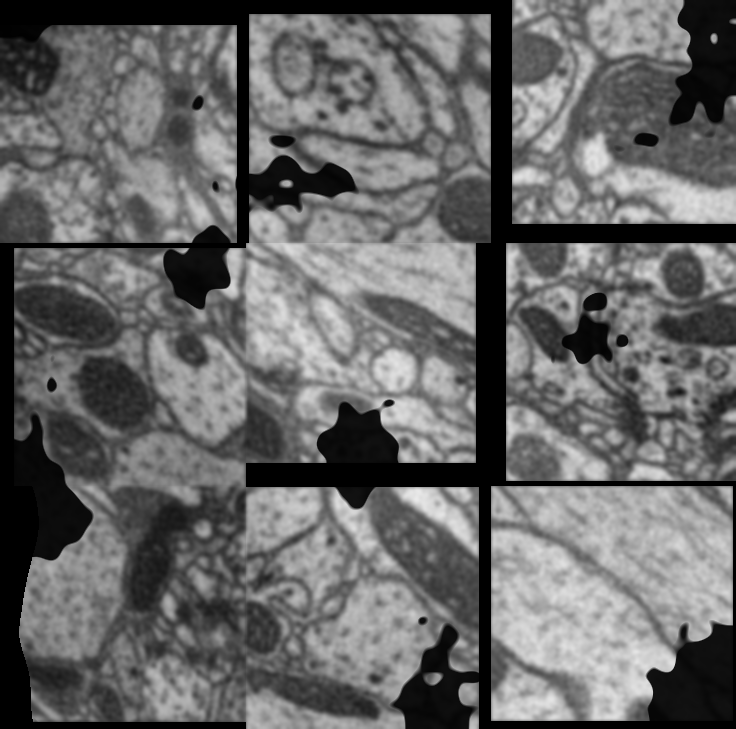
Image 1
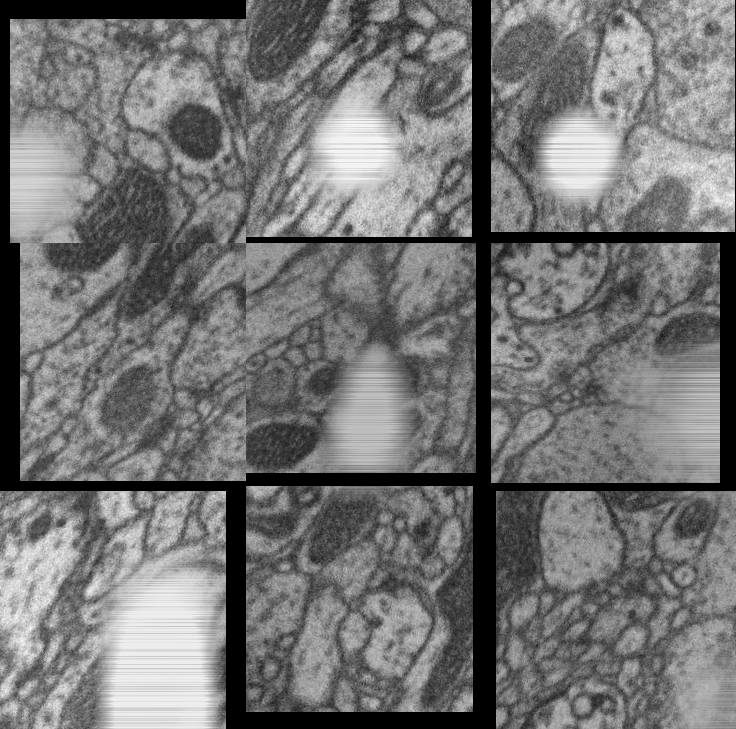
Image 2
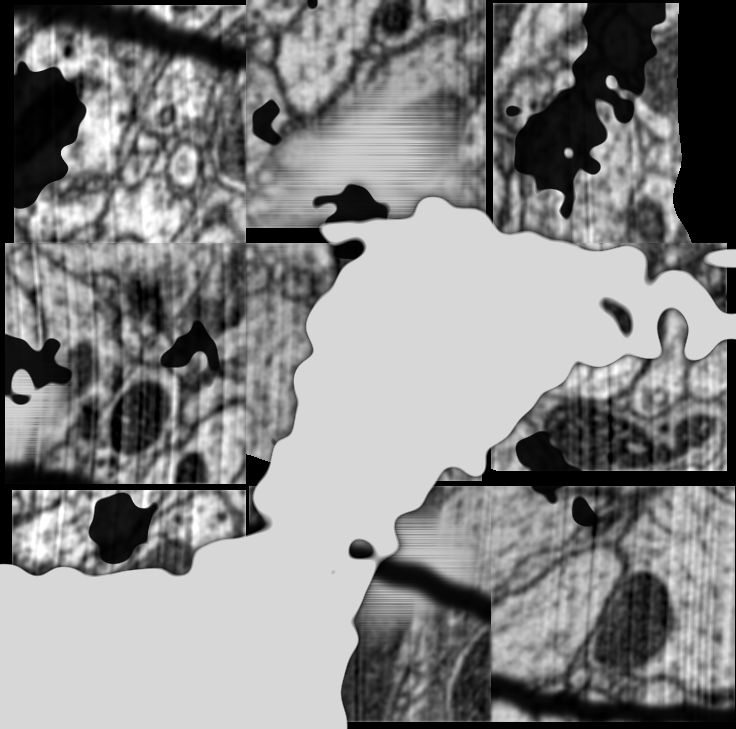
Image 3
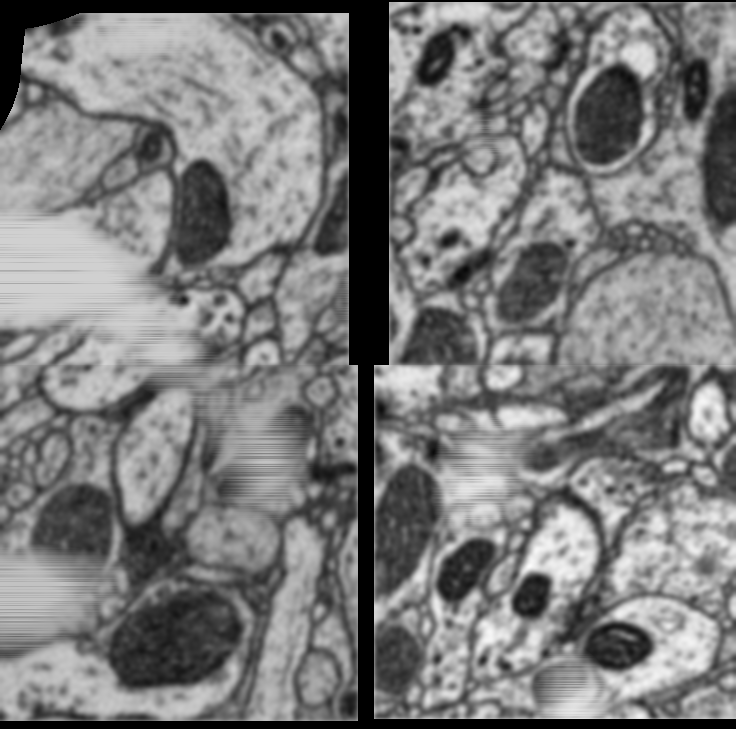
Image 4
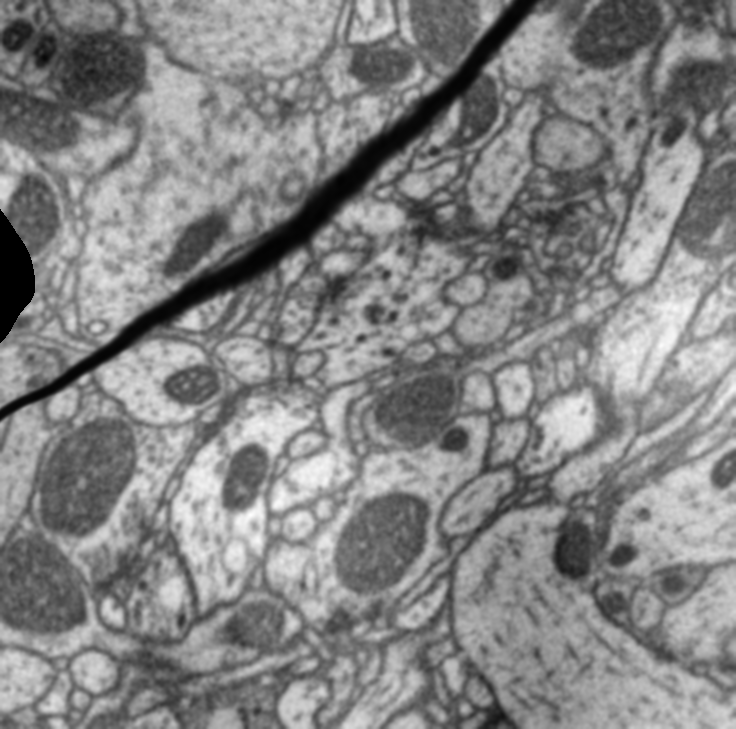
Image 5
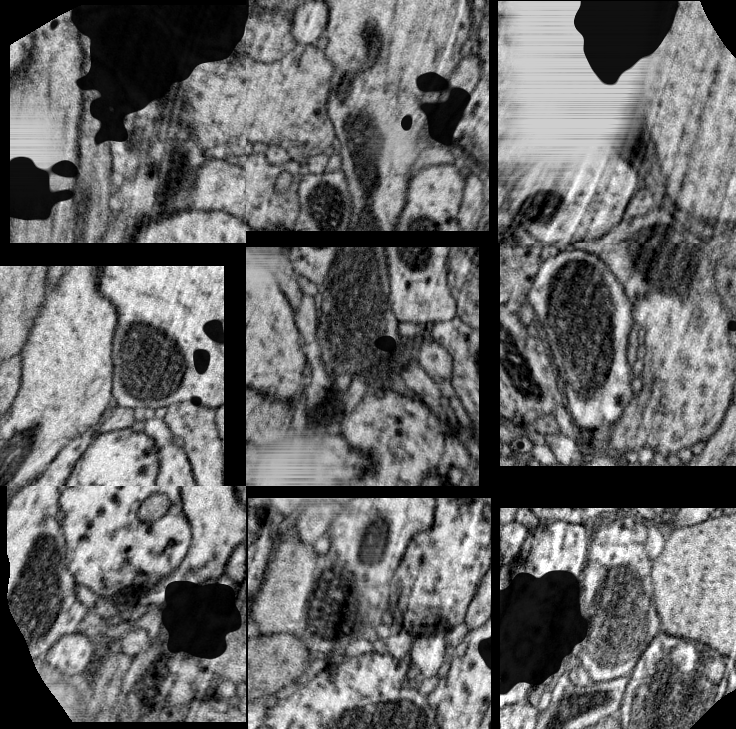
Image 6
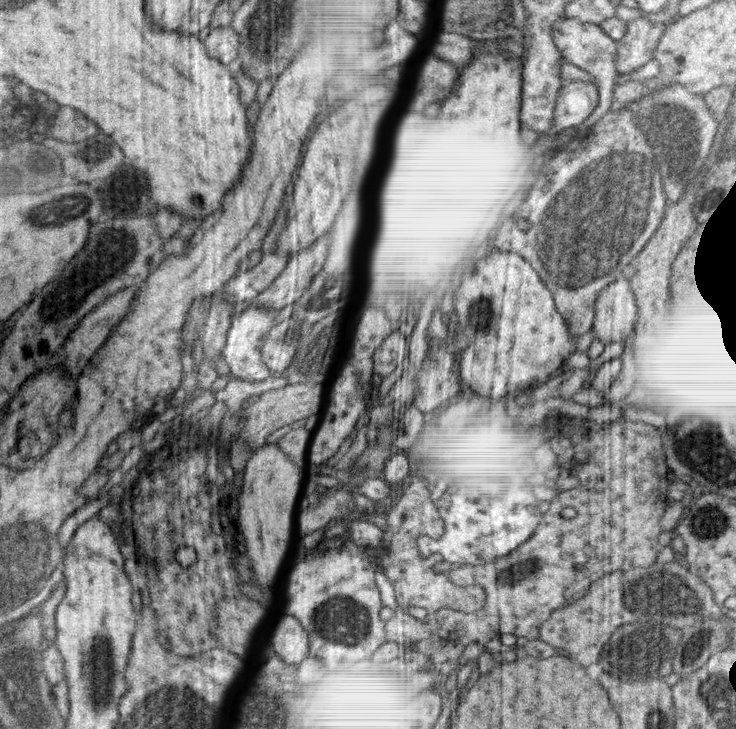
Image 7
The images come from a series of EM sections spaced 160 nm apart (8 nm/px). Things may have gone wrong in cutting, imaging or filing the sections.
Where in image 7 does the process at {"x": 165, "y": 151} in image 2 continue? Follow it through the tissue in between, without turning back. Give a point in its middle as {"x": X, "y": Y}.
{"x": 293, "y": 640}

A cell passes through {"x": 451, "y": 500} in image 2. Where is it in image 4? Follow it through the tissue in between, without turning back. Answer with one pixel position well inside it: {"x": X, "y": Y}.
{"x": 426, "y": 92}

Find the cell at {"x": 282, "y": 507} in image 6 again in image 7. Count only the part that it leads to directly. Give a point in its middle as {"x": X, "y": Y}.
{"x": 251, "y": 329}

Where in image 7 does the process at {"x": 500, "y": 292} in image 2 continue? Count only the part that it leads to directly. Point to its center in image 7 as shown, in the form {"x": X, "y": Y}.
{"x": 417, "y": 584}

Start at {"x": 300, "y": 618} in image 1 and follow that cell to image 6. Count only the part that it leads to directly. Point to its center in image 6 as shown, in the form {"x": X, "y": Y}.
{"x": 247, "y": 183}

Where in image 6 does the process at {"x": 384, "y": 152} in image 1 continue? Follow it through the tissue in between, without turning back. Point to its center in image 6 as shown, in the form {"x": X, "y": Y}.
{"x": 218, "y": 514}

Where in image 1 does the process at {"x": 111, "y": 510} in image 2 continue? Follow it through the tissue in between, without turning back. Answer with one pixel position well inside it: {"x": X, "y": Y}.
{"x": 395, "y": 370}

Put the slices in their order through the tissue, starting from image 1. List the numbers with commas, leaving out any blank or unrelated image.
1, 6, 3, 4, 5, 7, 2

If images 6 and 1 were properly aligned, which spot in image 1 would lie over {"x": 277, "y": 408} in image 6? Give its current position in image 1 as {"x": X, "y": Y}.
{"x": 630, "y": 9}

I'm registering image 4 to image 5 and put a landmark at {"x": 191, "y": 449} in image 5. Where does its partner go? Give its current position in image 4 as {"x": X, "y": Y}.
{"x": 600, "y": 573}

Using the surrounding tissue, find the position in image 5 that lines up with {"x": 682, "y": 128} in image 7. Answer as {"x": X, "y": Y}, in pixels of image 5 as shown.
{"x": 21, "y": 589}

